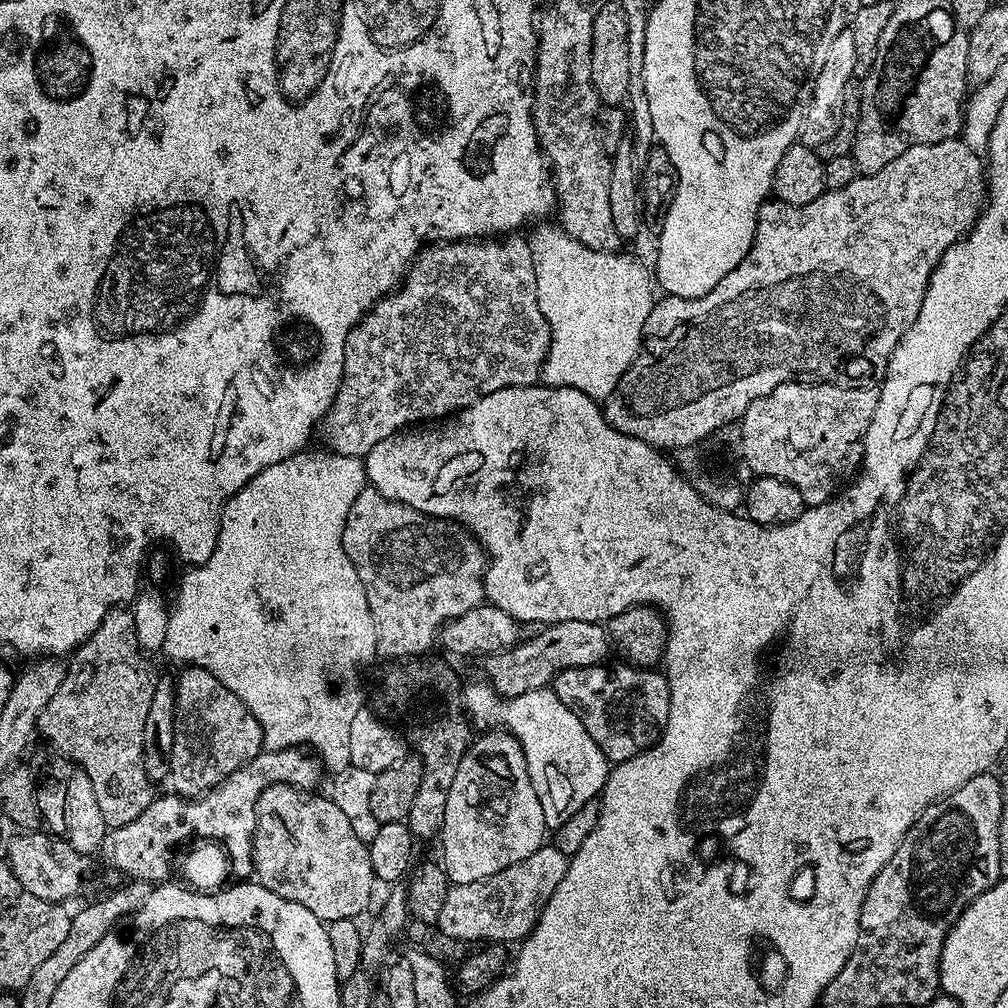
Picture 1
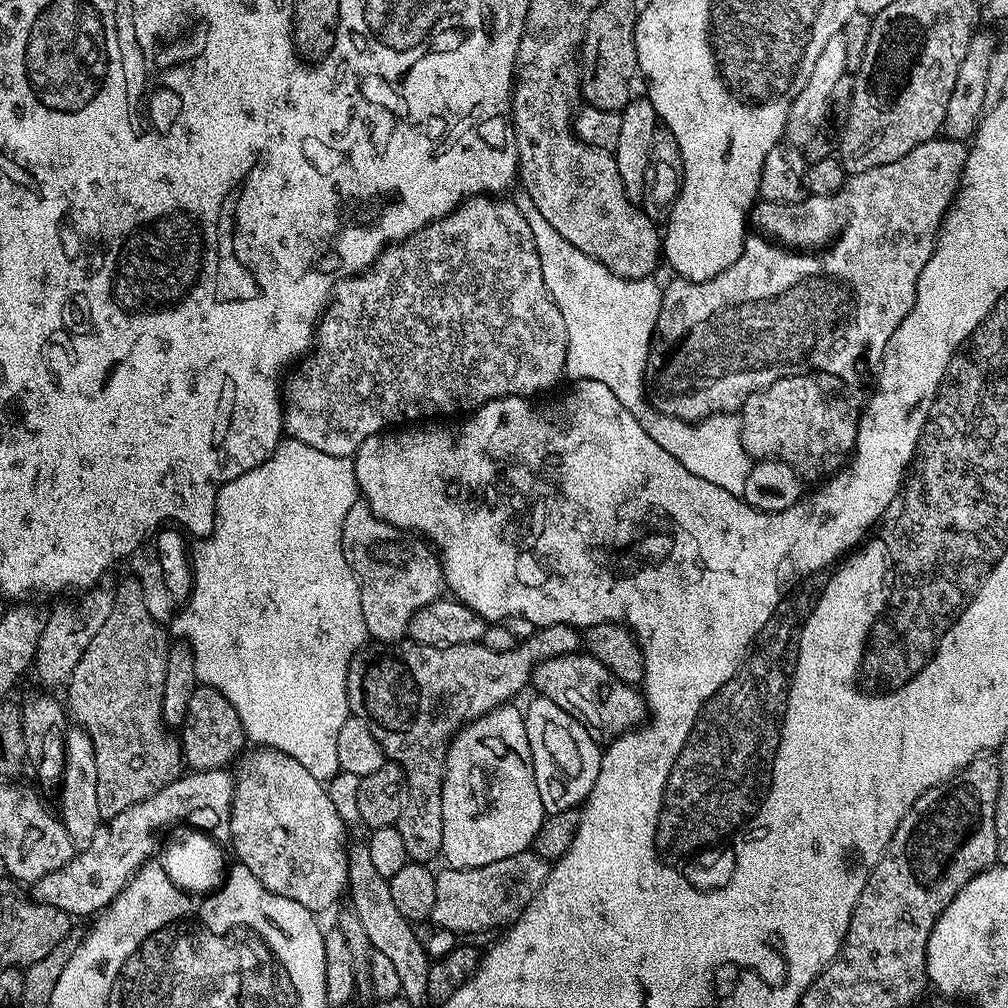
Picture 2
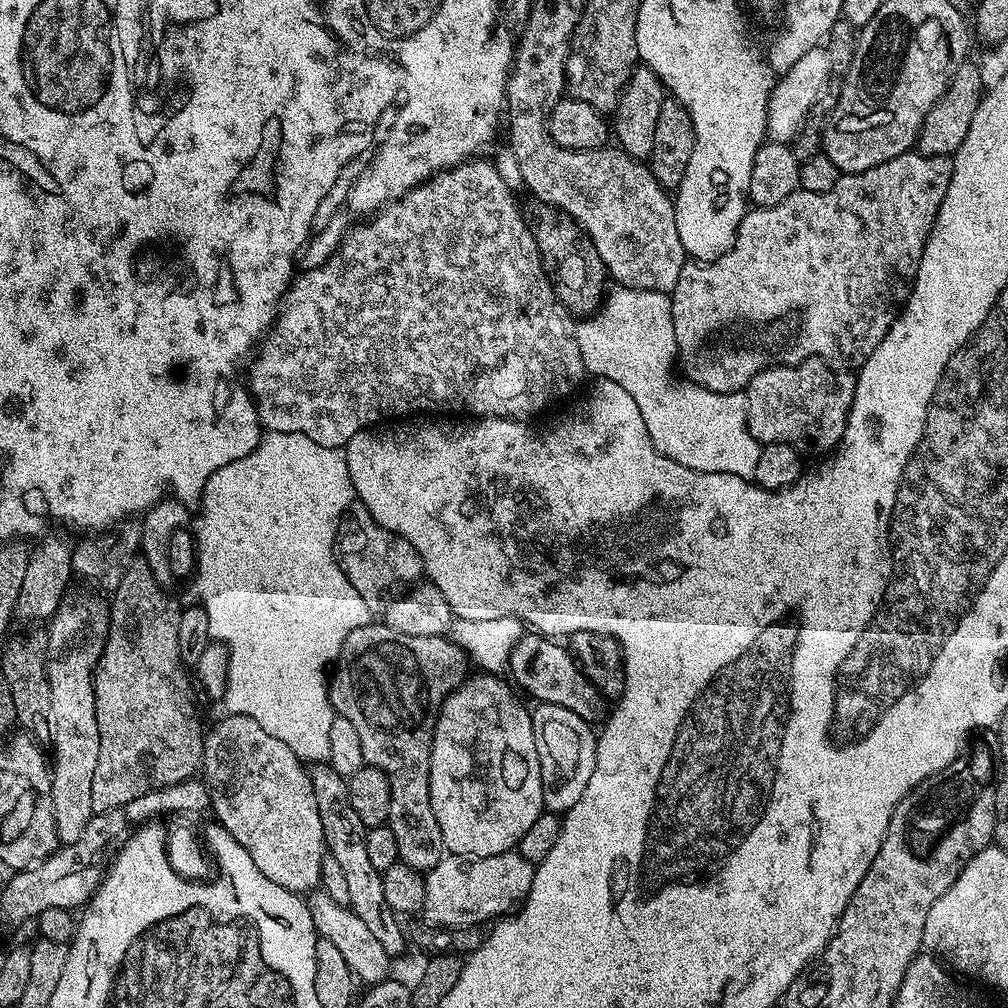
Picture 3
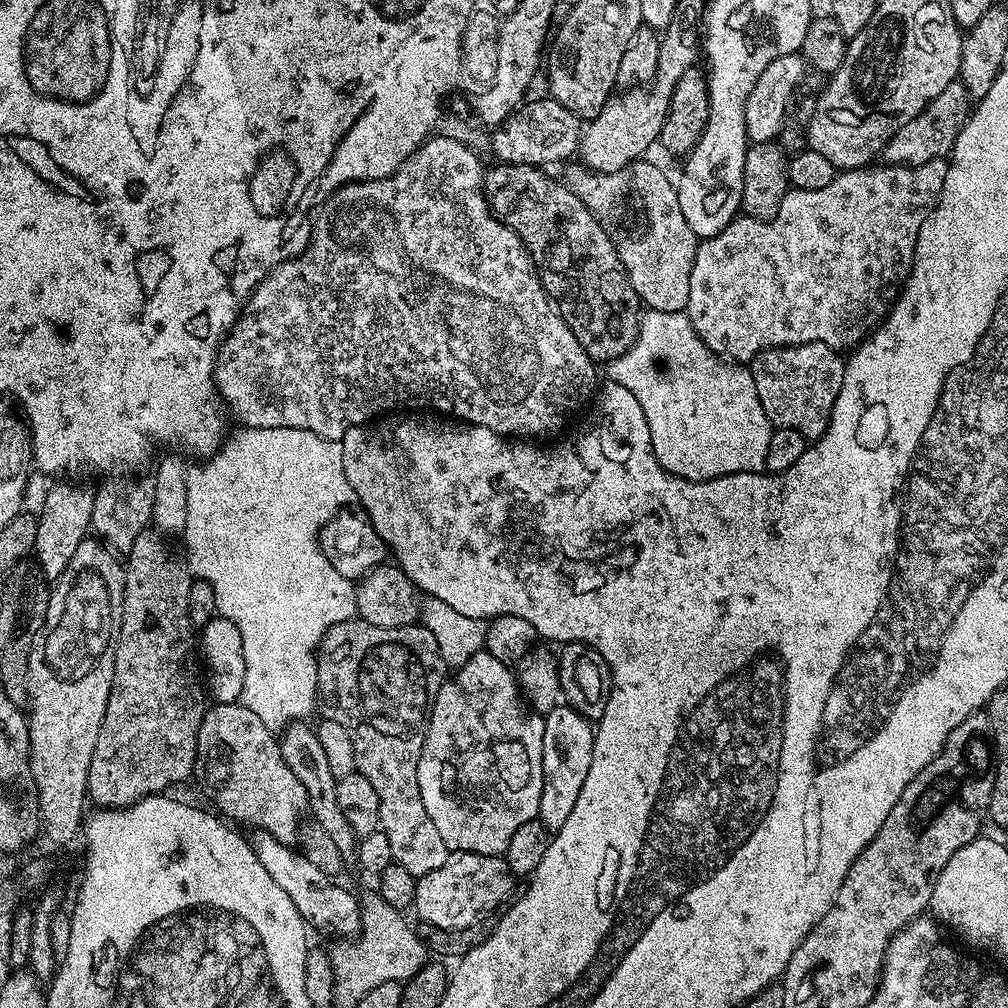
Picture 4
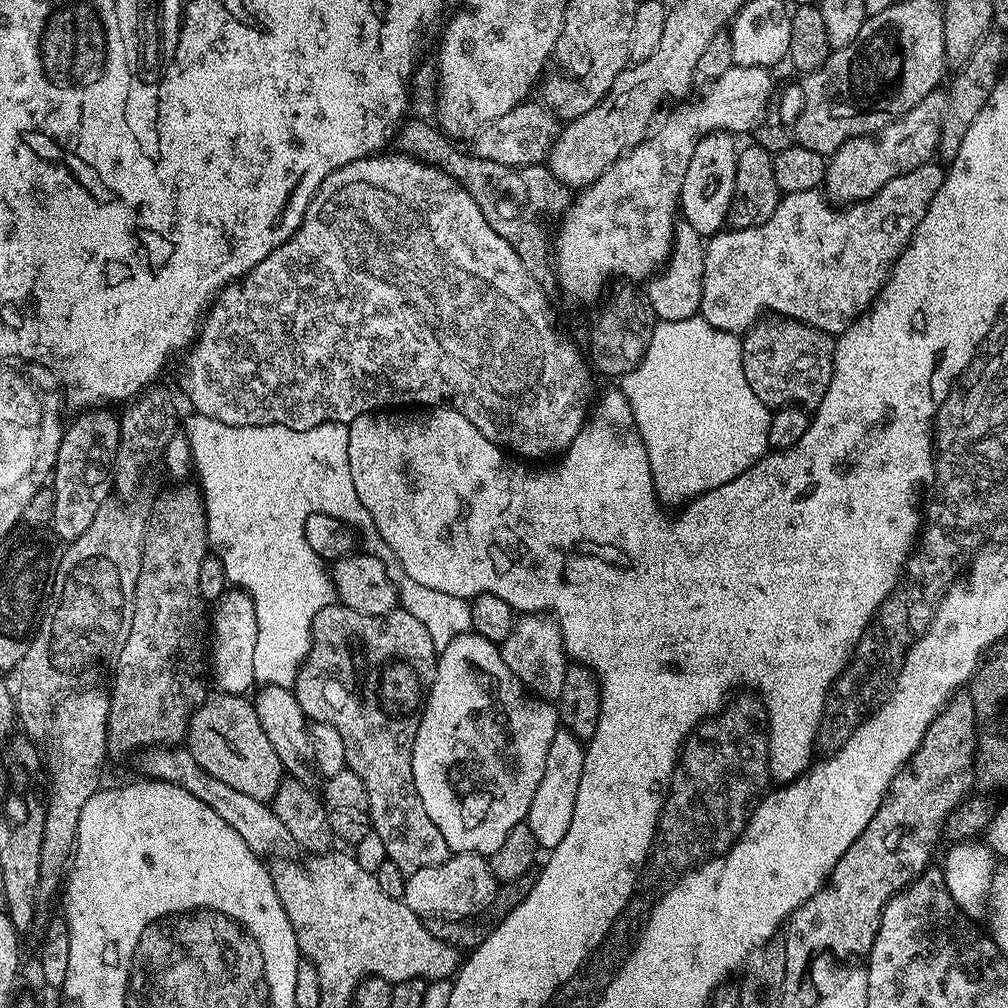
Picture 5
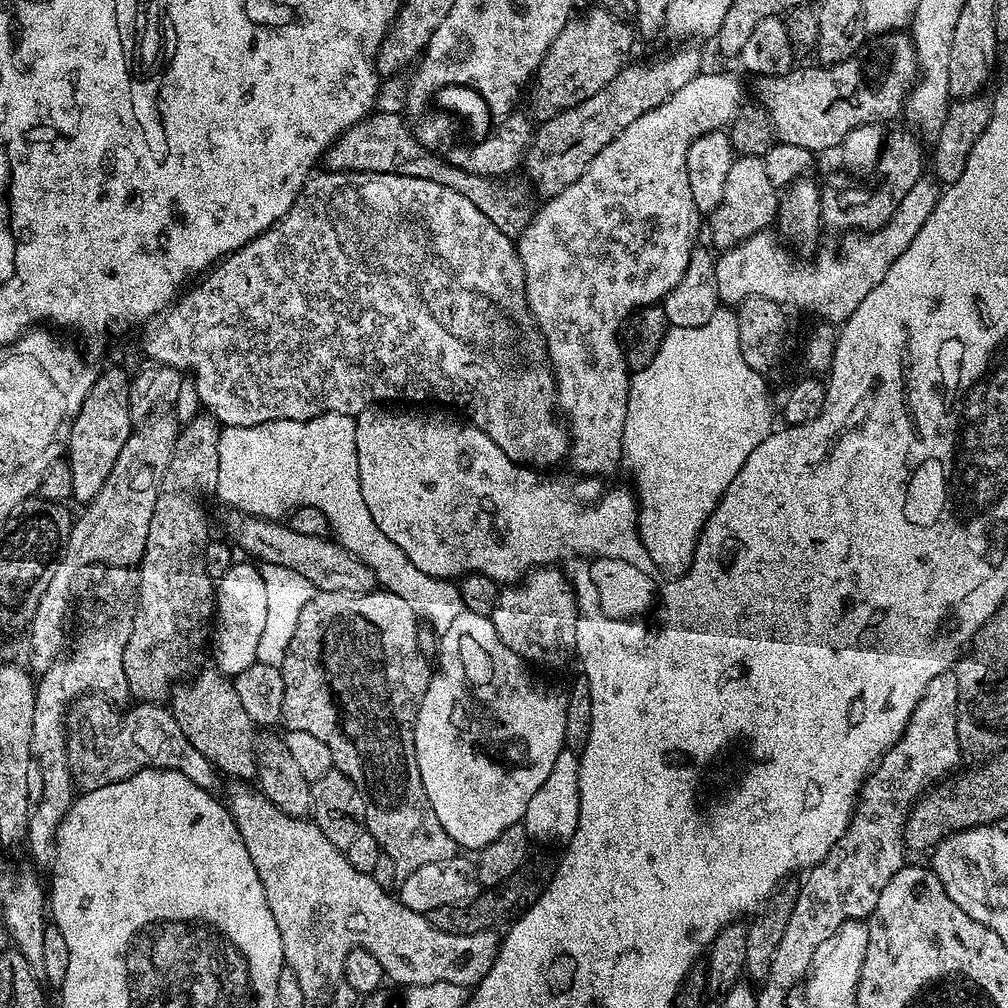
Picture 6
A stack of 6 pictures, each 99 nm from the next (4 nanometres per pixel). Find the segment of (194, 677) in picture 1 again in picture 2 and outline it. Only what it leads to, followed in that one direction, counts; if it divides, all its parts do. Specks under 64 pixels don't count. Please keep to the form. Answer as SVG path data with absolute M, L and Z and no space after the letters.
M198 686L194 694L190 694L190 706L186 710L184 723L179 729L178 739L181 748L184 749L185 765L197 772L224 768L232 759L233 763L246 748L244 727L238 718L238 710L234 710L234 706L226 702L221 692L203 686Z

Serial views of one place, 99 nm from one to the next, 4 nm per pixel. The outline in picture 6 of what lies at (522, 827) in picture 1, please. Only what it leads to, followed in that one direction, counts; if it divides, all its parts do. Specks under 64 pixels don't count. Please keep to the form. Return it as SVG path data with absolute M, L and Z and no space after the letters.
M465 610L458 615L450 630L446 630L439 637L432 681L428 683L428 689L422 698L422 706L418 710L418 718L414 726L414 750L418 758L418 774L422 774L422 786L426 790L426 798L434 814L438 814L438 822L442 822L442 830L446 830L446 834L454 838L457 849L464 850L467 844L473 850L490 846L490 842L494 842L494 838L498 838L502 830L521 823L526 814L526 806L530 806L530 798L538 794L538 786L542 786L542 782L546 782L547 776L550 775L550 769L554 767L554 758L558 758L558 754L565 751L567 695L563 691L559 692L558 689L551 688L546 681L539 680L531 671L535 672L522 657L514 654L514 650L510 650L510 646L506 646L506 642L502 642L502 638L498 638L498 630L494 630L491 616Z

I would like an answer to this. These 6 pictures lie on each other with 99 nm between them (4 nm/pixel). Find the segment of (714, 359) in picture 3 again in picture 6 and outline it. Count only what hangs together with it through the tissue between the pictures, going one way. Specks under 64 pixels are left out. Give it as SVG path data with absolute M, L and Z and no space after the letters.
M921 178L914 182L906 198L898 202L894 214L881 228L872 232L843 233L841 240L844 241L837 248L821 247L815 253L816 264L795 260L791 256L793 253L768 230L746 238L732 248L725 248L716 256L720 299L725 305L737 306L748 296L769 296L781 306L805 308L820 316L816 318L821 321L839 326L850 318L850 314L854 314L854 310L858 310L862 298L866 298L866 294L870 294L870 290L886 278L886 270L890 270L902 250L914 242L914 234L918 234L918 230L922 230L922 222L930 218L940 200L941 191L941 185L935 179Z

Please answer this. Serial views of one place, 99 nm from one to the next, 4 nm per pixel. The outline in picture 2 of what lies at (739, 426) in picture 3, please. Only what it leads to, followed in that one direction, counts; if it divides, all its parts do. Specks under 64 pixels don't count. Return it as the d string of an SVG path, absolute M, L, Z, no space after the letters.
M516 191L511 193L510 199L513 204L518 206L518 210L522 210L522 218L526 218L526 222L530 226L530 234L534 234L538 262L544 266L542 282L546 286L550 298L558 306L558 310L562 314L562 322L566 322L568 349L564 363L565 373L569 377L572 375L573 381L604 380L606 386L610 386L610 390L614 390L614 398L618 398L618 402L622 402L622 406L626 406L630 410L630 414L634 414L634 418L638 418L638 422L646 430L646 434L650 434L650 438L654 438L654 442L658 442L658 446L662 446L662 450L666 450L666 454L678 458L678 462L682 462L682 466L686 466L686 470L690 470L690 474L698 474L698 478L706 478L706 482L714 482L714 486L722 486L722 490L743 497L746 490L746 478L750 478L754 460L743 448L739 415L731 412L716 412L713 416L707 416L704 420L695 422L679 420L656 411L646 395L648 349L652 343L652 337L656 335L658 314L664 301L661 285L659 283L656 285L655 279L652 278L627 280L614 274L606 266L602 266L602 262L582 254L582 250L570 246L570 242L566 242L566 238L562 238L562 234L558 234L558 230L554 230L554 226L550 226L550 222L546 222L546 218L542 218L542 214L538 214L538 206L534 206L528 192Z

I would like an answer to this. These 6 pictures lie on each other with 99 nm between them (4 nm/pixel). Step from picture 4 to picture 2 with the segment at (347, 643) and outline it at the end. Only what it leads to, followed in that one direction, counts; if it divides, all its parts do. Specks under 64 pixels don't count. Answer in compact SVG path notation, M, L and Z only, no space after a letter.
M549 624L533 631L529 640L516 642L512 649L495 652L484 642L458 646L426 646L411 638L397 640L394 644L369 643L353 654L348 663L348 710L362 718L374 734L374 742L382 746L385 757L404 771L408 780L408 797L402 814L398 814L395 828L402 834L405 857L412 862L432 862L441 855L442 846L442 782L444 759L452 737L468 723L485 716L492 708L515 701L516 695L531 685L534 670L546 658L579 652L582 636L570 624Z

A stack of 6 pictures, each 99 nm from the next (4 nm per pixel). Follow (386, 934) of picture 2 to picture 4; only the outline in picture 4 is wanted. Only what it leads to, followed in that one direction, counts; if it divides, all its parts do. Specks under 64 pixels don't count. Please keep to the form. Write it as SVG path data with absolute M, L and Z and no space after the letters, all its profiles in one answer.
M297 722L283 729L279 737L282 758L286 758L286 766L290 766L290 770L298 777L298 782L302 782L306 790L307 811L310 816L312 812L311 819L318 826L322 826L326 834L330 834L330 838L337 844L338 850L345 858L355 857L358 847L356 831L350 826L350 822L346 822L346 814L342 814L338 806L337 780L334 774L330 774L330 762L322 751L322 742L318 742L315 731L311 727L307 728L308 726L307 723Z

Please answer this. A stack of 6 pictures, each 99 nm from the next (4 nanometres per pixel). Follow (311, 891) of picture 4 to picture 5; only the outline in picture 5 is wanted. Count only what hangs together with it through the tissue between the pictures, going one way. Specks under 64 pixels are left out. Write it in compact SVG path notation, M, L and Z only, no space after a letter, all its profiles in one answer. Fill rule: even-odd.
M157 746L153 749L147 749L141 755L140 768L145 777L158 781L170 782L172 785L178 785L187 793L198 798L199 801L205 802L243 839L246 844L259 856L267 856L278 849L286 854L289 849L293 849L293 842L290 838L289 831L286 826L279 822L274 814L271 805L265 801L252 798L248 794L241 791L233 790L226 782L218 782L198 765L194 760L194 756L190 754L187 748L169 748L166 746ZM143 757L143 758L142 758Z

